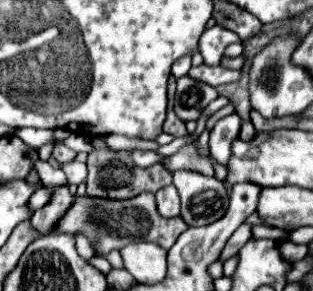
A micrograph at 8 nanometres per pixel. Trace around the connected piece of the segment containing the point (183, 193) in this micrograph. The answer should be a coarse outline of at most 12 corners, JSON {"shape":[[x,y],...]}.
{"shape":[[174,171],[180,217],[190,227],[210,225],[228,209],[216,177]]}

